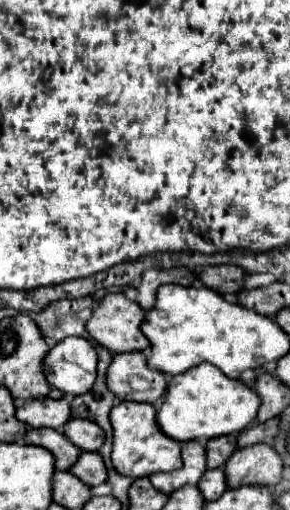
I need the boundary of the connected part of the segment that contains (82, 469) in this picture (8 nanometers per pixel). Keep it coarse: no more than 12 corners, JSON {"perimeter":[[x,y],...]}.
{"perimeter":[[79,453],[69,473],[89,487],[107,475],[99,453]]}

